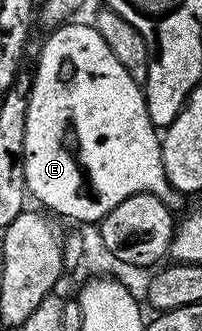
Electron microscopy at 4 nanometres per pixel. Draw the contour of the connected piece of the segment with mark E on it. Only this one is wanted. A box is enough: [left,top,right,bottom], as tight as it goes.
[25,21,183,224]

